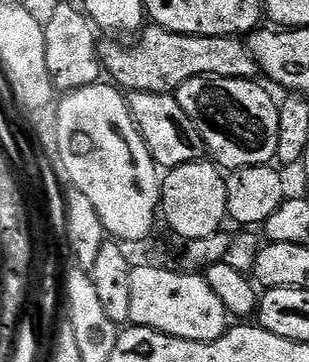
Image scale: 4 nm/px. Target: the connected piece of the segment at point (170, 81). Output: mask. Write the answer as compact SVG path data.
M147 27L134 38L132 45L122 45L122 40L107 39L99 46L99 60L104 74L120 90L140 93L170 93L181 88L194 77L242 77L251 79L259 73L259 64L247 50L246 40L238 37L190 37L168 29Z

